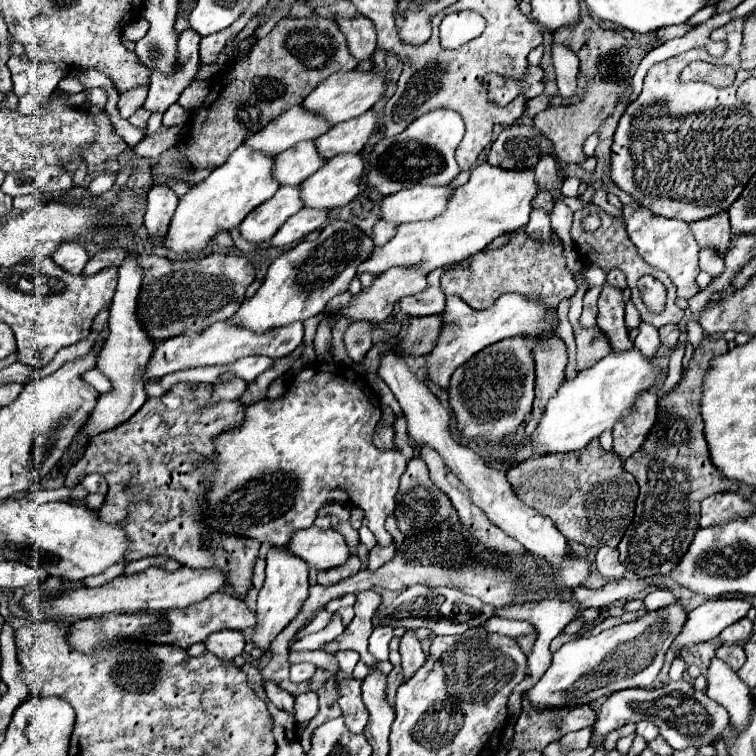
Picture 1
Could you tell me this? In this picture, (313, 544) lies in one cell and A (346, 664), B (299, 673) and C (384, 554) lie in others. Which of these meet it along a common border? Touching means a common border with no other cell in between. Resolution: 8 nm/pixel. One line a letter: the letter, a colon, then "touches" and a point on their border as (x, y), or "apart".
A: apart
B: apart
C: apart

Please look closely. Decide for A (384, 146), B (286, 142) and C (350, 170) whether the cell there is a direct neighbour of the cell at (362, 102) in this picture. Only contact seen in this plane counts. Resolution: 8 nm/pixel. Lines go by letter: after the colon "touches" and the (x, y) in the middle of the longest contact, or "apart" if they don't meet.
A: apart
B: touches (315, 114)
C: apart

